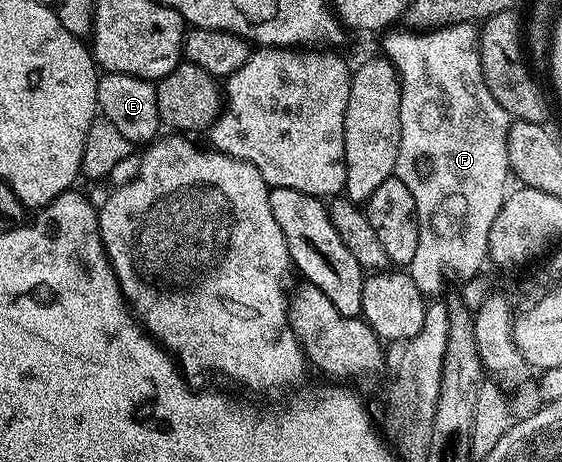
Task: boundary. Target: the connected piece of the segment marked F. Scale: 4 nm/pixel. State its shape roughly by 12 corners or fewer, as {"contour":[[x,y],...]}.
{"contour":[[474,21],[415,46],[395,174],[413,192],[424,296],[488,261],[512,117]]}

